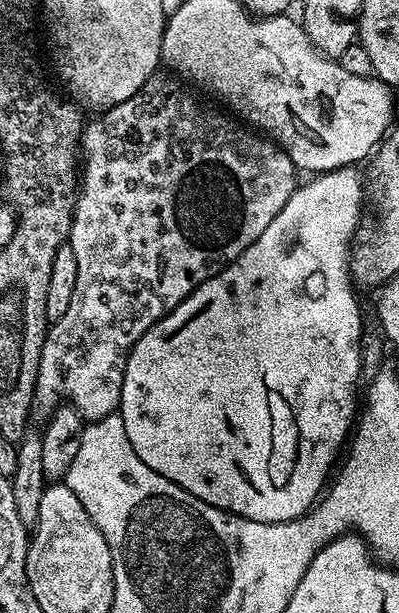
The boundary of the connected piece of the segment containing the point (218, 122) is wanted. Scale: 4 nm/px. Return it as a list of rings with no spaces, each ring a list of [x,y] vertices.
[[[150,78],[128,100],[99,113],[95,122],[85,123],[80,139],[80,189],[74,200],[74,215],[68,239],[72,252],[76,252],[76,292],[72,292],[72,304],[68,304],[68,312],[64,312],[64,316],[60,316],[60,320],[56,320],[47,329],[42,345],[32,405],[42,416],[50,415],[63,400],[68,400],[69,405],[75,406],[86,422],[95,422],[115,413],[122,405],[124,368],[128,364],[128,356],[136,340],[140,340],[140,336],[144,336],[144,332],[148,332],[152,324],[156,324],[168,312],[176,309],[199,284],[207,282],[217,274],[220,267],[237,260],[244,248],[248,248],[248,244],[252,244],[256,236],[260,236],[260,232],[264,232],[264,228],[268,228],[268,224],[276,220],[276,212],[280,212],[280,208],[288,204],[288,196],[292,196],[296,188],[296,167],[281,146],[243,128],[225,113],[222,115],[214,110],[205,110],[188,91],[182,90],[181,81],[170,78]]]

